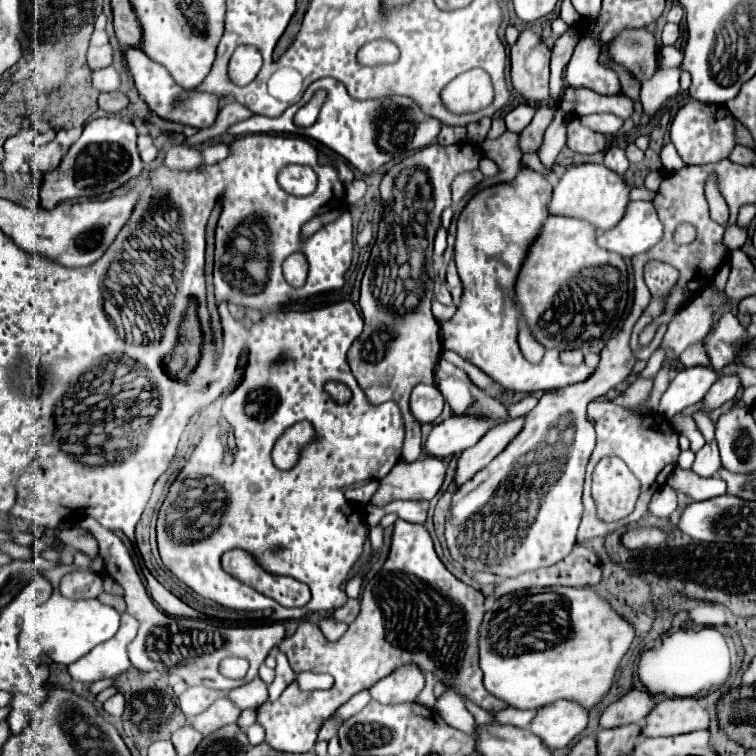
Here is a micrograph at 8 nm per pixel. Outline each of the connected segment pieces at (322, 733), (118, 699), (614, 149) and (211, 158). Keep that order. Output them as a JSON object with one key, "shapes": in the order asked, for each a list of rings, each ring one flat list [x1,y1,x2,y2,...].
{"shapes":[[[329,719,326,721,318,733,317,741,329,741,332,737,336,736,338,729,343,722,344,720,340,720,340,722,338,722,337,719]],[[116,693,114,697,110,697,110,699,102,705,102,709,104,709,104,713,106,713,108,717,120,719,120,717,122,717,122,711,124,711,124,697]],[[610,145,608,147,608,151,606,151,606,155,604,155,604,165,606,167,610,167,612,171,616,171,616,173,626,173,626,169,628,169,628,159,626,159,626,151,620,147,620,145]],[[224,143,210,144,206,149,202,149,202,165,214,165,230,155,231,147]]]}

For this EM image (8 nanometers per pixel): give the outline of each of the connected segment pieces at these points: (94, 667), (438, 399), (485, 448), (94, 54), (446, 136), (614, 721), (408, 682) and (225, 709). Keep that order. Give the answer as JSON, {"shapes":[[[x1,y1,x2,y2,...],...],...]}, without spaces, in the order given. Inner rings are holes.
{"shapes":[[[124,613,118,633,112,639,108,639,108,643,100,643,80,661,68,665,70,677,80,683,94,683,100,679,114,679,120,673,128,671,130,659,126,647,136,637,136,631,138,631,136,619]],[[420,383,412,389,410,407,412,407,412,415,416,415,420,423,434,423,440,417,444,403,446,403,444,395,438,391,436,385]],[[524,417,506,419,502,423,496,423,492,431,488,431,474,447,462,451,456,469,456,483,462,485,474,473,484,469,498,453,504,451,504,447,522,431,522,427,524,427]],[[106,43,102,47,90,47,88,49,88,65,94,71,112,65,112,59,114,59,114,49,110,43]],[[442,125,442,131,438,135,438,143,444,143,444,145,450,145,450,143,460,143,460,141,466,141,466,127,448,127,448,125]],[[632,689,630,693,626,693,622,699,618,699,616,703,612,703,604,715,600,717,600,725,604,729,614,729,620,725,628,725,628,723,644,723,648,713,654,709,656,701,648,691,638,691]],[[418,667,396,669,392,675,380,679,380,683,376,683,370,689,370,697,384,705,414,703,416,697,420,695,420,691,424,689,424,677,420,673,412,673,412,671,420,671,420,669],[400,671,404,671,402,677,400,677]],[[220,697,206,711,196,715,192,719,192,725,202,735,208,735,210,731,216,731,228,723,234,723,238,719,238,715,240,715,240,709,228,697]]]}

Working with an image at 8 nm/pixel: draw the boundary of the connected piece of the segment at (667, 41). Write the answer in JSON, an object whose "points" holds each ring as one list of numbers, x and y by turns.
{"points":[[666,23,664,31,662,31,662,43,664,45,674,45,678,35,680,35,680,27,676,23]]}

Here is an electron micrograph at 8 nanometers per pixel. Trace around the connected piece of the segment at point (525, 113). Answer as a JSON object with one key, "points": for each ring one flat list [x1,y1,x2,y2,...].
{"points":[[518,105,516,109,512,109,504,119,506,119,506,127,508,127,508,131,514,131,514,133,520,133,522,129,526,129,528,125,530,125,530,121,532,121,532,117,534,117,534,113,536,113,536,105]]}

